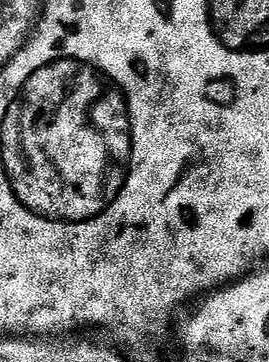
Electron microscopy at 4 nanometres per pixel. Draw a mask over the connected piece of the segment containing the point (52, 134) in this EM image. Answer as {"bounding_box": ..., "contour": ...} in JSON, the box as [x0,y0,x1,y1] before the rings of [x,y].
{"bounding_box":[46,56,132,222],"contour":[[[62,56],[55,61],[46,61],[46,218],[76,218],[78,222],[86,222],[92,216],[103,216],[110,204],[118,203],[118,190],[126,188],[126,174],[130,168],[132,154],[132,113],[126,100],[126,89],[110,73],[102,69],[93,60],[82,56]]]}

